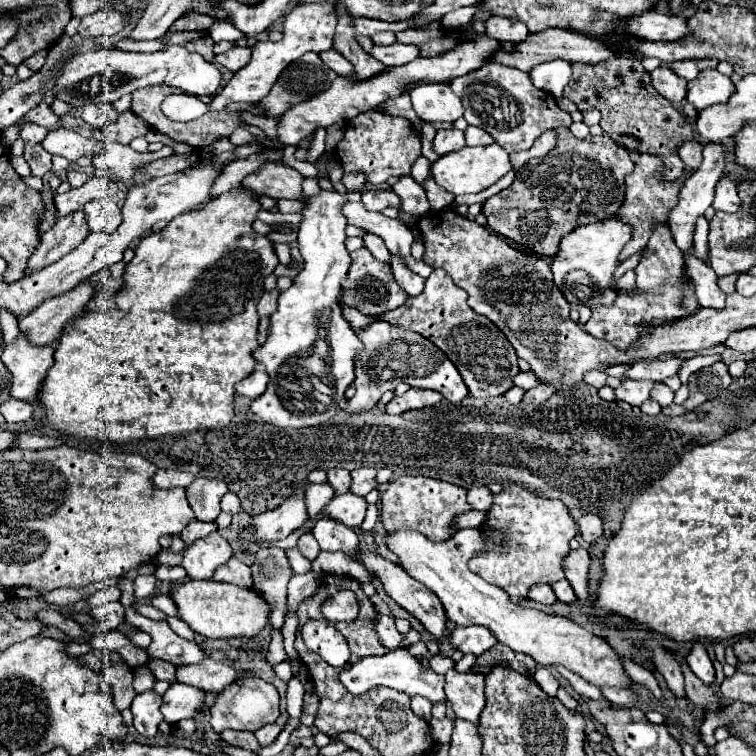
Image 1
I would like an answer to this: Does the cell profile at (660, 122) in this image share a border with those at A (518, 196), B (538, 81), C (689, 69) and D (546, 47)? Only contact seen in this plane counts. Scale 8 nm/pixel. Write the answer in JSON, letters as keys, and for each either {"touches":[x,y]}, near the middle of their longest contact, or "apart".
{"A":{"touches":[617,143]},"B":{"touches":[569,79]},"C":"apart","D":{"touches":[596,63]}}

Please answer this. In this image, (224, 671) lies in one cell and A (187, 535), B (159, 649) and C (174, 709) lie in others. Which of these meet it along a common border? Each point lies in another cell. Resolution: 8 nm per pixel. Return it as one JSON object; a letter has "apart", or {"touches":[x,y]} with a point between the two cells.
{"A":"apart","B":{"touches":[191,663]},"C":{"touches":[194,686]}}

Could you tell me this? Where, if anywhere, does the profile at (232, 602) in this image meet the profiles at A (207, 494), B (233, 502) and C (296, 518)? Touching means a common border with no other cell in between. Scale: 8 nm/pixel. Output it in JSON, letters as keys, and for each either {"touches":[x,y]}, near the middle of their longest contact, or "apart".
{"A":"apart","B":"apart","C":"apart"}

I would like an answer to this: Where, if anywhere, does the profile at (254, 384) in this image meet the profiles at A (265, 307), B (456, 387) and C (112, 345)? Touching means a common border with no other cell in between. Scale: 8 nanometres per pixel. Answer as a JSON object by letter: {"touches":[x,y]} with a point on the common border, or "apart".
{"A":"apart","B":"apart","C":{"touches":[243,378]}}

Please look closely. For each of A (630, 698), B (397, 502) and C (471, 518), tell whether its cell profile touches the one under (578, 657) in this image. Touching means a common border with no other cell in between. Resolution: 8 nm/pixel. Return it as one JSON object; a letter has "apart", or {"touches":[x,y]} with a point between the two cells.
{"A":{"touches":[616,687]},"B":{"touches":[420,532]},"C":{"touches":[464,528]}}

